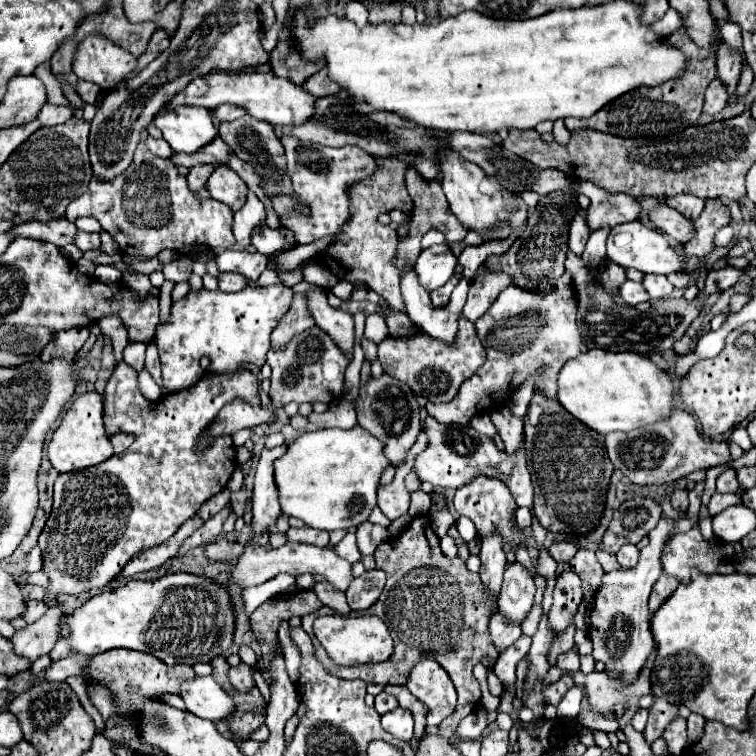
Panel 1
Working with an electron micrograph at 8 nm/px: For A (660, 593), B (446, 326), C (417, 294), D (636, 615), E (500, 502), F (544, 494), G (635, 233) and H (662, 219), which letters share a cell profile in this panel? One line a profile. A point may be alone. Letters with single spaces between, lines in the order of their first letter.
A
B C
D
E
F
G
H

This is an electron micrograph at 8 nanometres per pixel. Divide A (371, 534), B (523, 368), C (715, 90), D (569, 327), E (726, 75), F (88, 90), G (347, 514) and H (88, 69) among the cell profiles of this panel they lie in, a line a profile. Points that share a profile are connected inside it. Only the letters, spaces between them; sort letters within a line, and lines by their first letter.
A
B D
C
E
F
G
H

